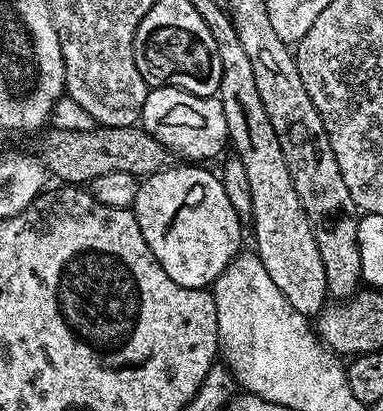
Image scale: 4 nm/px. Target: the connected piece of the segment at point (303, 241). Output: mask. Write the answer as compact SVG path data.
M218 32L214 39L222 65L222 79L216 97L224 108L229 145L234 145L233 153L244 164L244 172L248 172L258 259L262 261L264 268L268 268L272 284L276 284L276 288L284 292L288 304L292 304L296 312L307 316L321 315L327 305L328 293L324 260L320 260L320 248L316 248L314 227L304 212L300 196L296 196L280 140L272 128L272 120L268 120L260 92L256 92L256 76L252 72L252 64L240 44L240 36L230 32L225 38Z

